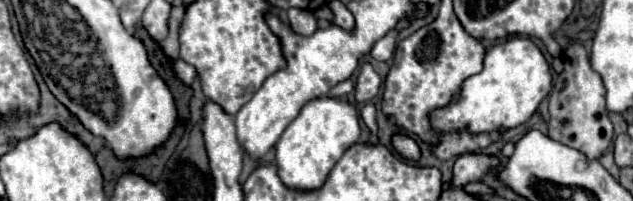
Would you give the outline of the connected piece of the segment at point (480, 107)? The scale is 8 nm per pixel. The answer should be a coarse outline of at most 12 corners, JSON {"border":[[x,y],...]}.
{"border":[[530,39],[488,49],[436,131],[494,133],[536,113],[552,71]]}

